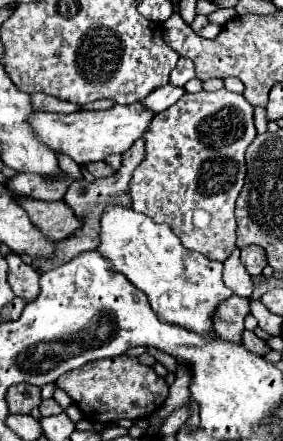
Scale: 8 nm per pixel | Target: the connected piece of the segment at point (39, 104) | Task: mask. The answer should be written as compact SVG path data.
M34 92L34 94L32 94L32 108L34 108L36 112L60 112L60 114L68 114L68 112L80 110L78 104L66 102L66 100L56 98L56 96L40 94L40 92Z

